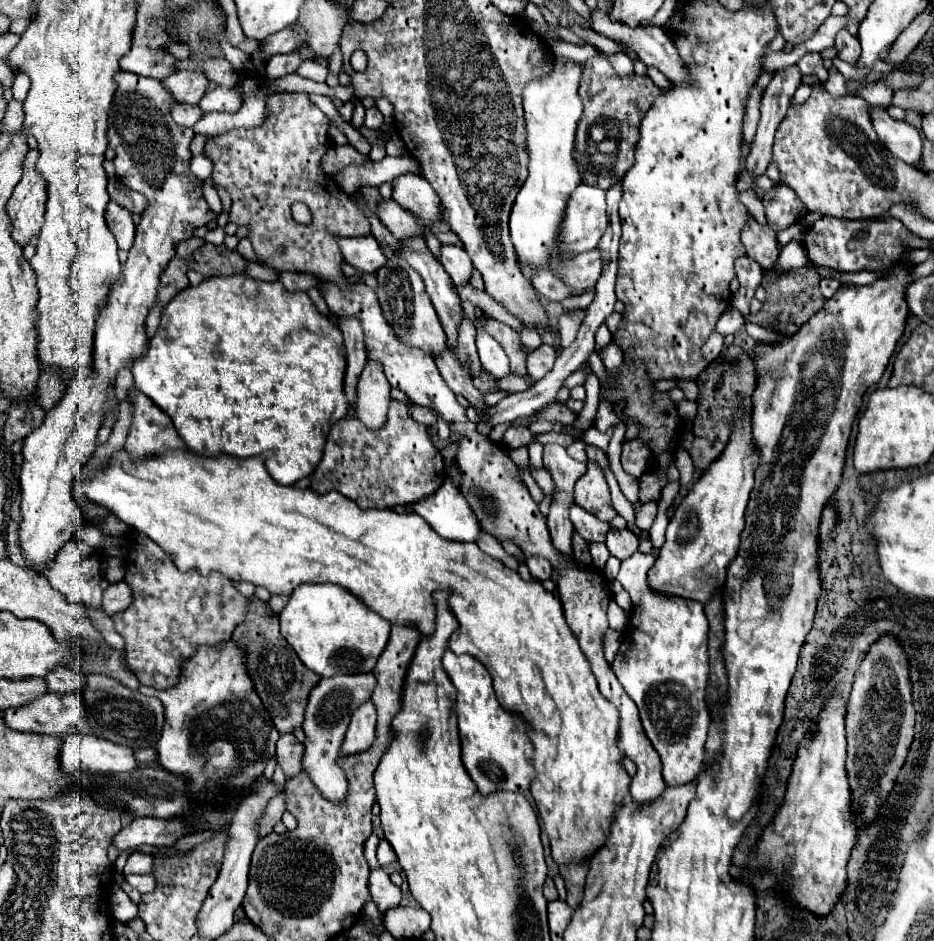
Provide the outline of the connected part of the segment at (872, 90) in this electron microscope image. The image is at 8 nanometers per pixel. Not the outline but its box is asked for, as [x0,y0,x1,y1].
[857,83,893,107]

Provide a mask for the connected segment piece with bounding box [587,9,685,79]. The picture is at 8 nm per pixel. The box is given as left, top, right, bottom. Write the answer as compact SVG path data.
M601 9L591 11L591 15L587 19L587 27L593 29L595 33L599 33L599 35L605 35L607 39L613 39L617 43L625 43L627 47L631 47L639 55L639 59L645 65L657 67L667 79L685 79L685 71L681 71L681 59L677 55L677 49L673 47L673 41L669 39L669 35L663 33L661 27L655 27L655 25L629 27L629 25L625 25L621 21L613 21L611 15L607 11L601 11Z

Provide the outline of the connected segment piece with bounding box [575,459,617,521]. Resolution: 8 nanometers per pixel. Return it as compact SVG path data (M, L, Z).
M595 459L587 461L587 473L575 483L575 503L593 511L603 521L611 521L617 513L611 507L609 485L605 481L603 469Z

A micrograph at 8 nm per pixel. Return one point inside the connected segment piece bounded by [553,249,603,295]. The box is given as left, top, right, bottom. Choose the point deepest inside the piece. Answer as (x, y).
(582, 272)

